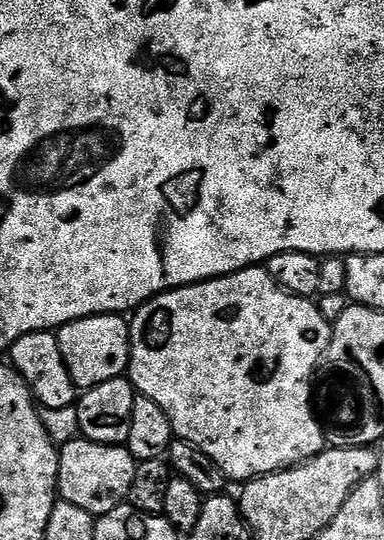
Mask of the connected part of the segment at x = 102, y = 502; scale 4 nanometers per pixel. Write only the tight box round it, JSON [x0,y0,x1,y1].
[57,438,139,518]

